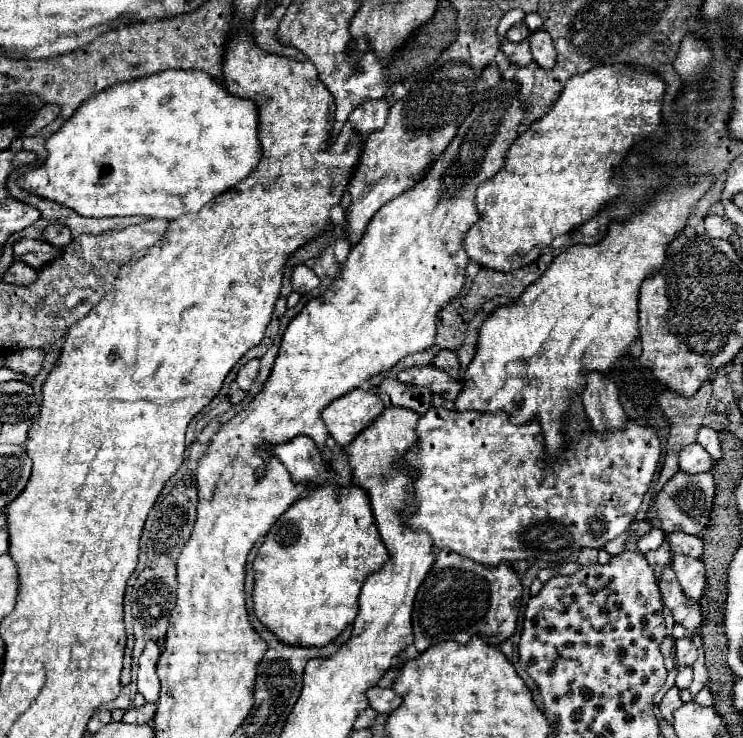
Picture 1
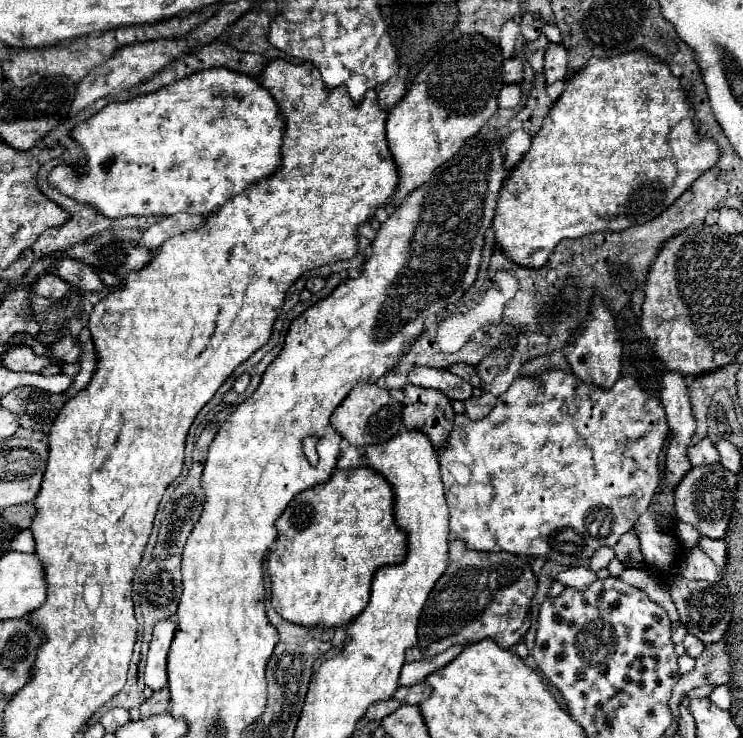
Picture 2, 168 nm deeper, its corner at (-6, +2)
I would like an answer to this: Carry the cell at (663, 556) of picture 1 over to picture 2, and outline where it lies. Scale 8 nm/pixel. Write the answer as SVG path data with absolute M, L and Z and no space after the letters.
M705 437L705 439L701 439L699 443L691 445L689 451L687 451L687 455L689 455L693 467L711 465L711 463L717 463L717 461L719 461L719 453L717 453L717 449L715 449L715 443L713 443L709 437Z

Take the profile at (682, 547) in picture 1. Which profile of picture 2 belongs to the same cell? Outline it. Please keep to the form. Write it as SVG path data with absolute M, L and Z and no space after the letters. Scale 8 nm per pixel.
M703 537L703 539L699 541L699 549L705 551L705 553L715 561L715 565L717 565L719 569L725 567L725 563L727 563L727 545L725 545L723 539Z

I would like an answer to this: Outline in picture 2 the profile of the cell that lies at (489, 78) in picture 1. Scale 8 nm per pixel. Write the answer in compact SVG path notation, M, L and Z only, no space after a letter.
M507 59L503 63L503 81L505 83L521 83L521 79L523 79L523 61Z

